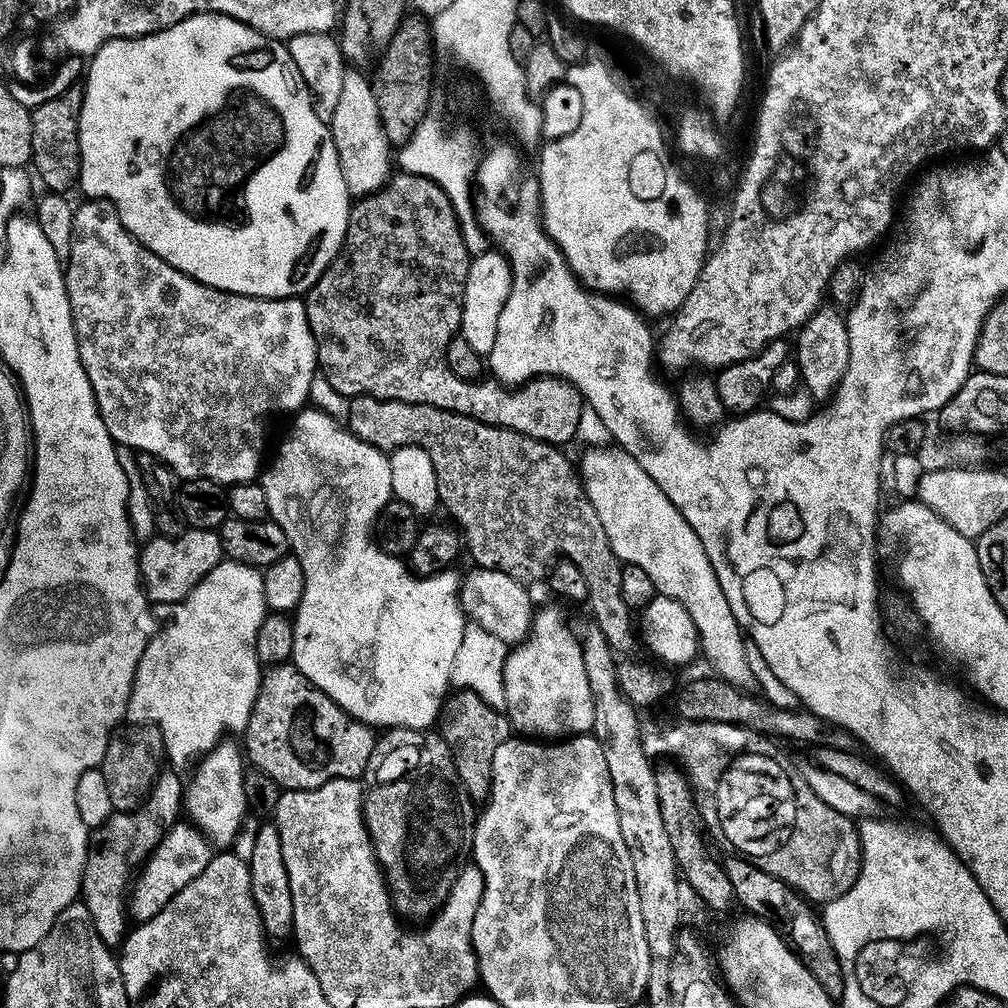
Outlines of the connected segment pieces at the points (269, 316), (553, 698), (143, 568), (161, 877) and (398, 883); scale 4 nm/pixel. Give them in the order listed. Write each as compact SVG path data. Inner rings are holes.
M91 198L83 202L85 204L81 208L79 205L74 211L72 249L66 262L64 285L68 291L72 324L76 327L76 341L80 347L82 366L90 378L90 386L96 395L96 405L106 430L117 445L130 447L140 454L154 456L157 461L169 465L181 481L213 480L221 486L255 481L265 463L264 439L268 436L268 419L275 412L295 414L301 411L309 403L312 379L318 374L316 343L310 330L310 322L306 318L303 299L267 300L261 296L239 296L233 292L208 288L202 282L182 274L182 270L174 270L174 266L158 258L158 254L146 251L128 233L126 226L122 226L111 204Z
M546 606L533 615L530 636L520 645L517 643L506 655L503 668L505 686L506 715L511 727L526 736L538 738L558 738L563 734L581 735L594 727L594 702L586 677L584 655L577 635L566 627L566 614L558 606Z
M202 528L184 530L175 536L156 534L139 549L138 559L145 593L150 594L155 603L157 600L157 605L175 604L177 600L184 599L188 591L220 563L220 537L215 531Z
M177 822L172 829L158 842L156 849L144 861L139 872L134 877L134 883L130 889L128 898L128 911L131 919L136 922L143 922L154 918L166 907L206 866L211 862L214 855L213 845L207 836L191 822Z
M389 728L383 735L377 739L368 770L362 777L366 785L364 824L390 889L395 911L401 917L414 916L424 922L439 912L461 868L469 863L478 808L472 805L473 797L464 791L457 779L456 761L439 734L419 728Z

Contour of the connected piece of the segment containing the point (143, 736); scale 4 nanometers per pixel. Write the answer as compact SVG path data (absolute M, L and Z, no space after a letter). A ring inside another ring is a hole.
M132 722L127 726L129 728L121 727L112 735L99 766L101 774L106 778L110 802L117 812L134 811L150 795L162 771L160 763L166 755L164 736L156 725Z

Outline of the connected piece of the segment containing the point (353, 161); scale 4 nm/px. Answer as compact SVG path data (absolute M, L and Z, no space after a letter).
M360 70L345 71L342 78L342 94L338 107L330 121L334 146L342 166L342 176L353 197L363 198L380 191L394 172L394 148L388 143L382 118L378 114L378 102L372 89L373 81Z

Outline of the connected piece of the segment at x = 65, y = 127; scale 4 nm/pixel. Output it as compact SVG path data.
M77 82L70 85L66 90L62 90L62 94L58 94L58 98L50 98L46 102L42 102L37 108L31 109L32 113L32 162L31 167L36 168L35 175L38 177L40 175L40 180L45 184L45 189L48 192L58 192L61 194L71 193L71 188L75 189L77 187L78 181L80 179L80 111L82 110L82 102L84 101L84 86L83 83Z

